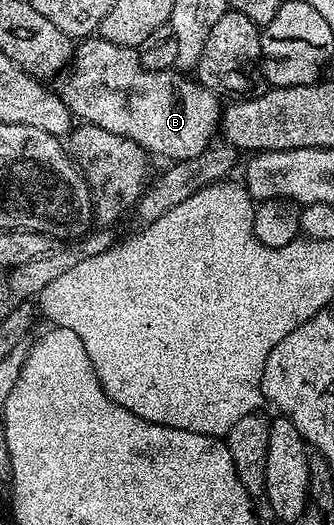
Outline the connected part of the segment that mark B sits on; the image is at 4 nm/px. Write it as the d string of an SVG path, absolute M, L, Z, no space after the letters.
M87 38L82 41L83 44L74 49L73 59L69 65L69 71L66 73L67 81L64 82L63 88L61 87L61 95L64 102L67 104L67 109L70 110L72 117L83 119L82 123L87 126L94 126L101 130L109 130L109 134L117 134L118 136L125 137L126 140L137 142L148 154L152 157L164 156L167 162L174 162L176 160L188 160L197 154L201 154L205 149L212 147L213 141L211 140L221 128L221 100L216 93L210 92L209 89L203 87L198 79L191 78L186 80L184 73L179 70L172 70L170 72L150 72L141 66L139 61L139 53L136 49L126 48L125 46L117 46L117 42L109 42L102 38Z

